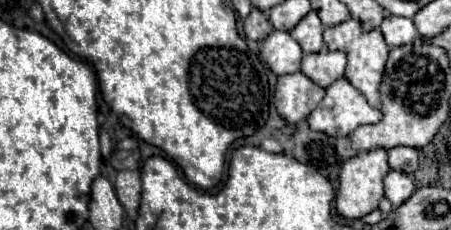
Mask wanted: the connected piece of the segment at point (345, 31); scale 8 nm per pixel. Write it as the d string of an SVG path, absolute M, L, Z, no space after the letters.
M348 19L336 27L328 27L324 29L324 43L330 51L344 51L348 57L348 65L346 65L346 79L368 99L368 103L374 109L380 109L380 81L384 75L384 65L390 53L390 47L384 41L384 35L374 29L370 33L364 33L360 23L354 19Z

